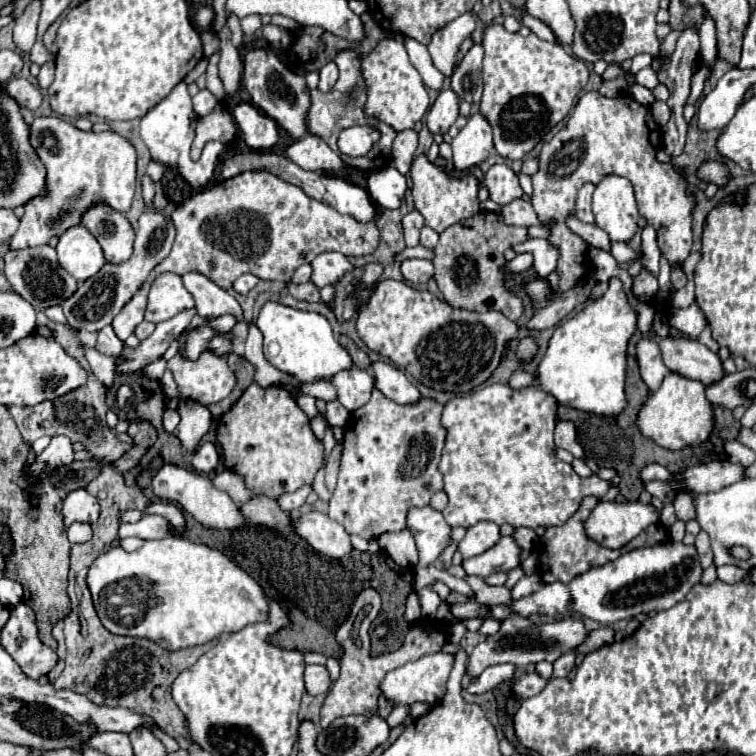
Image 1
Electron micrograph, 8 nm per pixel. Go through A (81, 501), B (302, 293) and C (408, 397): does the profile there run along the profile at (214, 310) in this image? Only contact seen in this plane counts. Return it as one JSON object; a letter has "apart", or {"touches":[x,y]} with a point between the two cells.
{"A":"apart","B":"apart","C":"apart"}

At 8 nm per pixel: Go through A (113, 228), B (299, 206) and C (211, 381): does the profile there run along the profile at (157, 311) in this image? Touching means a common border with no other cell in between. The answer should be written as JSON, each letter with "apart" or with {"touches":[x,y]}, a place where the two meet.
{"A":"apart","B":{"touches":[150,285]},"C":"apart"}

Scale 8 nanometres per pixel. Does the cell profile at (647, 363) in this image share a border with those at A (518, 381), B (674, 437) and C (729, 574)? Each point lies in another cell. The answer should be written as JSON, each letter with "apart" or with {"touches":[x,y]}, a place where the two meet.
{"A":"apart","B":{"touches":[660,383]},"C":"apart"}

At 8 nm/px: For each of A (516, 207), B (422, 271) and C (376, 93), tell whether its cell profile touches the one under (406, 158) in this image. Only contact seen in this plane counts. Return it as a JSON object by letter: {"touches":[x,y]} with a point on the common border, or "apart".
{"A":"apart","B":"apart","C":{"touches":[405,129]}}

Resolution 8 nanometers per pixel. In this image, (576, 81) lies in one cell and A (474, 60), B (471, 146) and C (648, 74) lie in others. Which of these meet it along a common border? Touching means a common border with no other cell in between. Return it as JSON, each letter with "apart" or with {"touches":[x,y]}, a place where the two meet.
{"A":{"touches":[480,72]},"B":{"touches":[490,128]},"C":"apart"}

